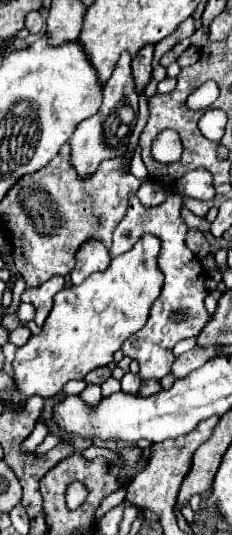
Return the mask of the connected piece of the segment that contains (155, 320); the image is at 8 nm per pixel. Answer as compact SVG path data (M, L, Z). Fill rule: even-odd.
M137 195L129 198L129 207L125 213L125 219L115 227L113 233L113 243L109 247L111 257L115 257L115 251L129 251L141 239L145 233L151 233L161 239L161 253L157 257L157 265L163 271L163 287L161 295L155 299L153 309L149 311L149 321L147 325L133 333L121 347L125 355L135 359L141 367L139 375L141 379L161 379L171 373L171 365L175 361L171 349L177 341L195 337L201 333L201 329L207 323L207 311L203 305L203 299L207 297L205 289L205 269L201 261L189 251L185 245L185 235L187 235L187 225L179 215L181 209L181 195L167 195L167 199L161 205L155 207L145 207L139 203ZM123 231L131 231L129 237L123 235Z

